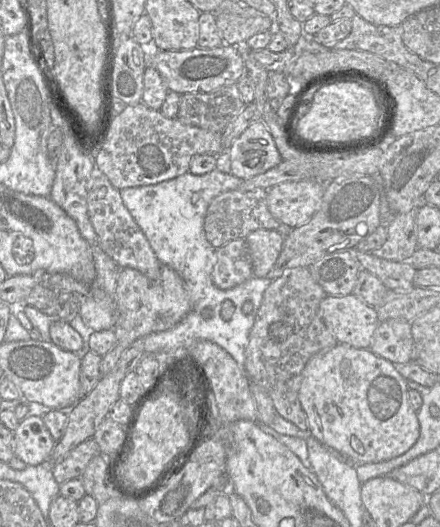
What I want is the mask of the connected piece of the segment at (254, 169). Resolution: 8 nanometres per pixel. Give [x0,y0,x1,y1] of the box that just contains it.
[228,121,281,180]

